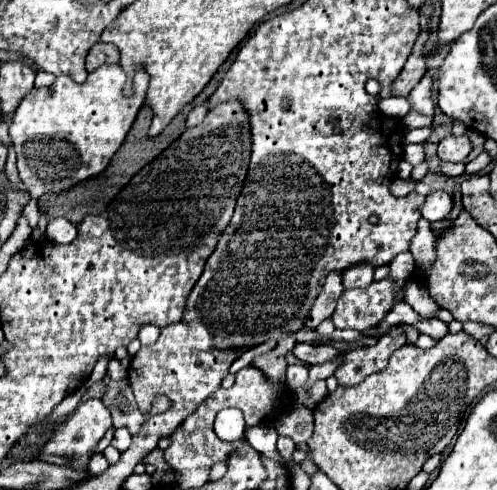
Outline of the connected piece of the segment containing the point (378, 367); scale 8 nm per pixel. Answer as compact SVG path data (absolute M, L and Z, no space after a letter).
M394 325L386 335L382 335L376 341L376 345L368 345L368 347L360 347L344 353L344 361L334 373L334 377L338 379L338 385L354 387L370 373L382 371L390 355L406 343L408 343L408 337L404 333L404 325Z

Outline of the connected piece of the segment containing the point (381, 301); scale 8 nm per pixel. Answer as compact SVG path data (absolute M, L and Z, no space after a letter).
M390 277L374 281L364 289L346 289L338 299L332 321L338 329L366 331L386 317L394 297L402 299L402 289L396 289Z

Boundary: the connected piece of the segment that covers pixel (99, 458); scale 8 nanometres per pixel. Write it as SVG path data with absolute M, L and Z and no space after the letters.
M103 453L94 454L88 464L88 470L92 474L104 472L109 467L109 463L105 459Z

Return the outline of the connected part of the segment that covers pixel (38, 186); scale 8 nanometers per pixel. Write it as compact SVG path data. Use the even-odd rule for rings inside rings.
M104 63L84 83L56 77L50 87L34 87L18 105L10 125L12 145L18 157L18 173L32 199L44 193L60 193L106 169L130 131L138 109L146 99L148 73L136 67L132 95L124 95L128 73L118 63Z

